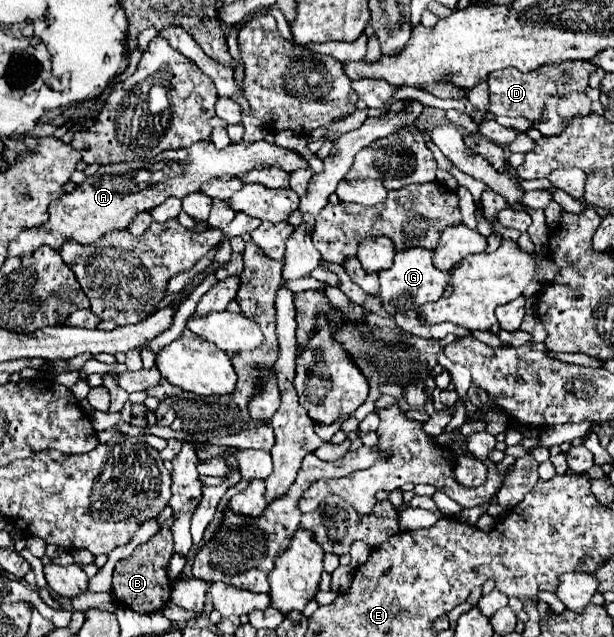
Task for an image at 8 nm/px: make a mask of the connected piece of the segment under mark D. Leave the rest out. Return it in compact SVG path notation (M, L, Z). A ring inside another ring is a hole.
M564 61L564 63L548 63L536 71L522 73L518 69L504 69L490 75L490 111L494 115L506 117L526 117L528 121L538 121L542 117L542 101L552 93L584 93L588 87L588 77L592 71L598 71L590 61Z

